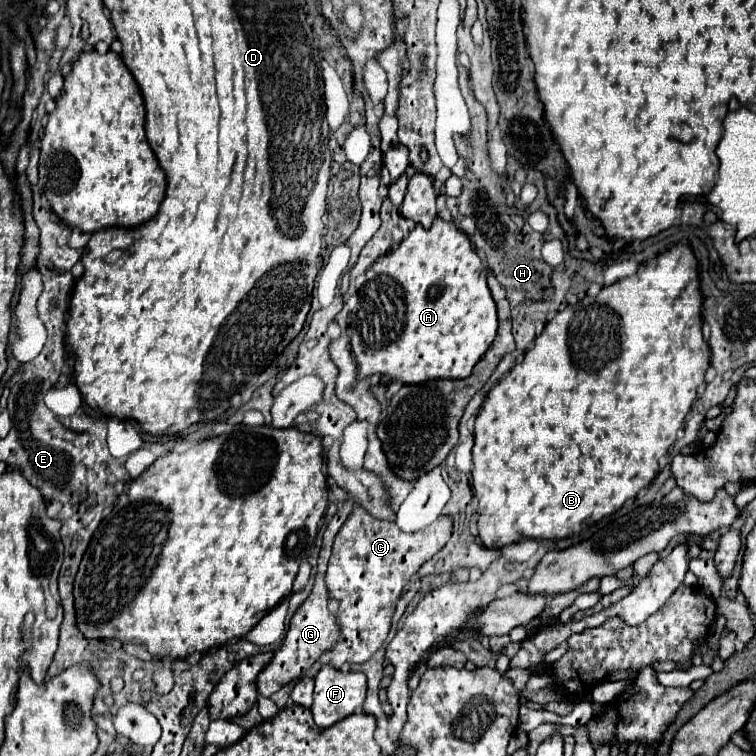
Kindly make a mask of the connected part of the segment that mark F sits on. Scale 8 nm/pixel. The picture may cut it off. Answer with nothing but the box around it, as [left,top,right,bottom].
[311,668,367,728]

